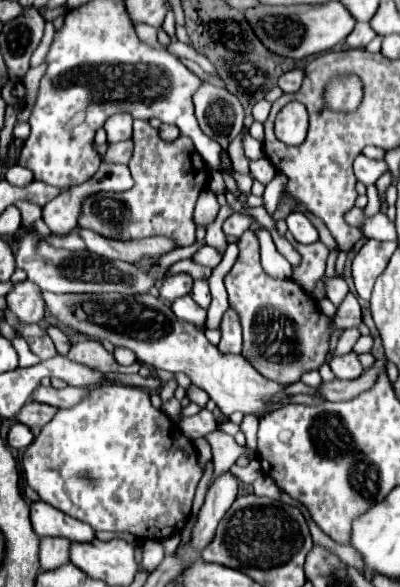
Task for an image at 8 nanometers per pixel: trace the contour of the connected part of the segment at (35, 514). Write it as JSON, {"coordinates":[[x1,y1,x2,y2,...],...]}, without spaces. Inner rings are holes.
{"coordinates":[[42,500,30,504,30,520,38,536,62,536,70,542,94,540,94,530,88,524,66,516,64,512]]}

